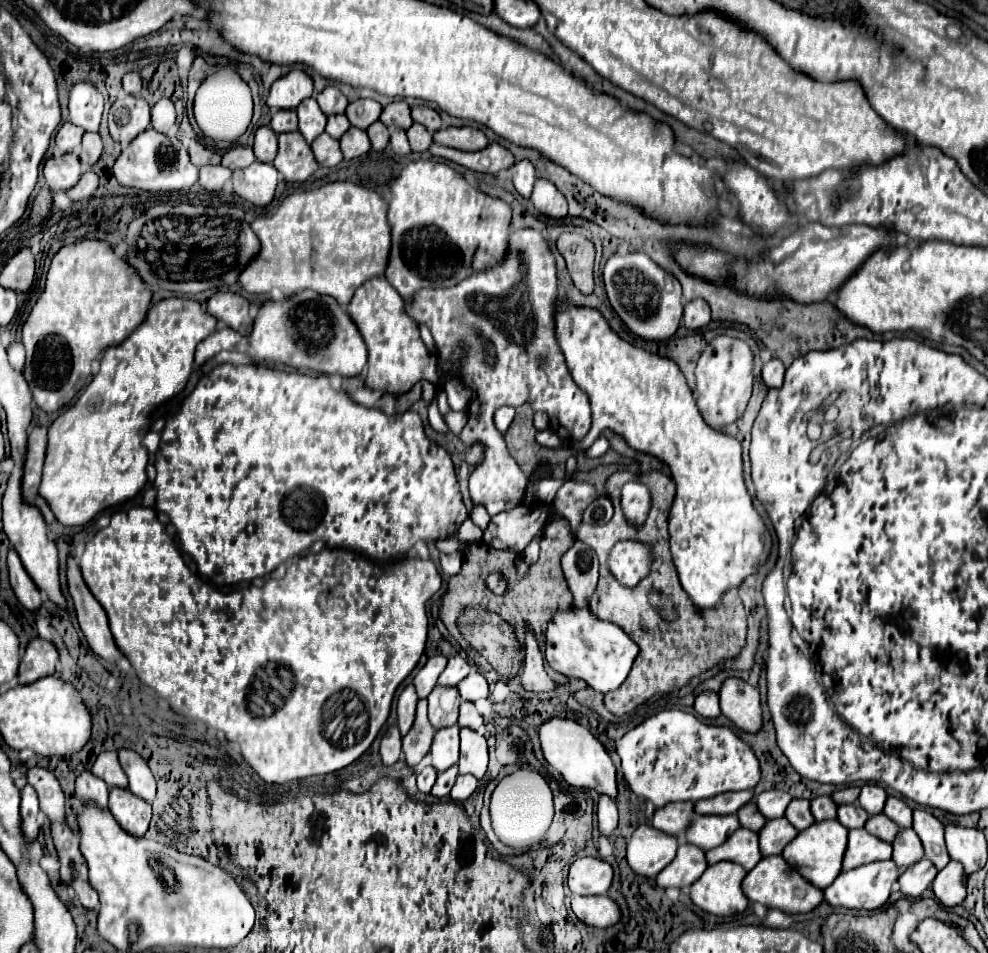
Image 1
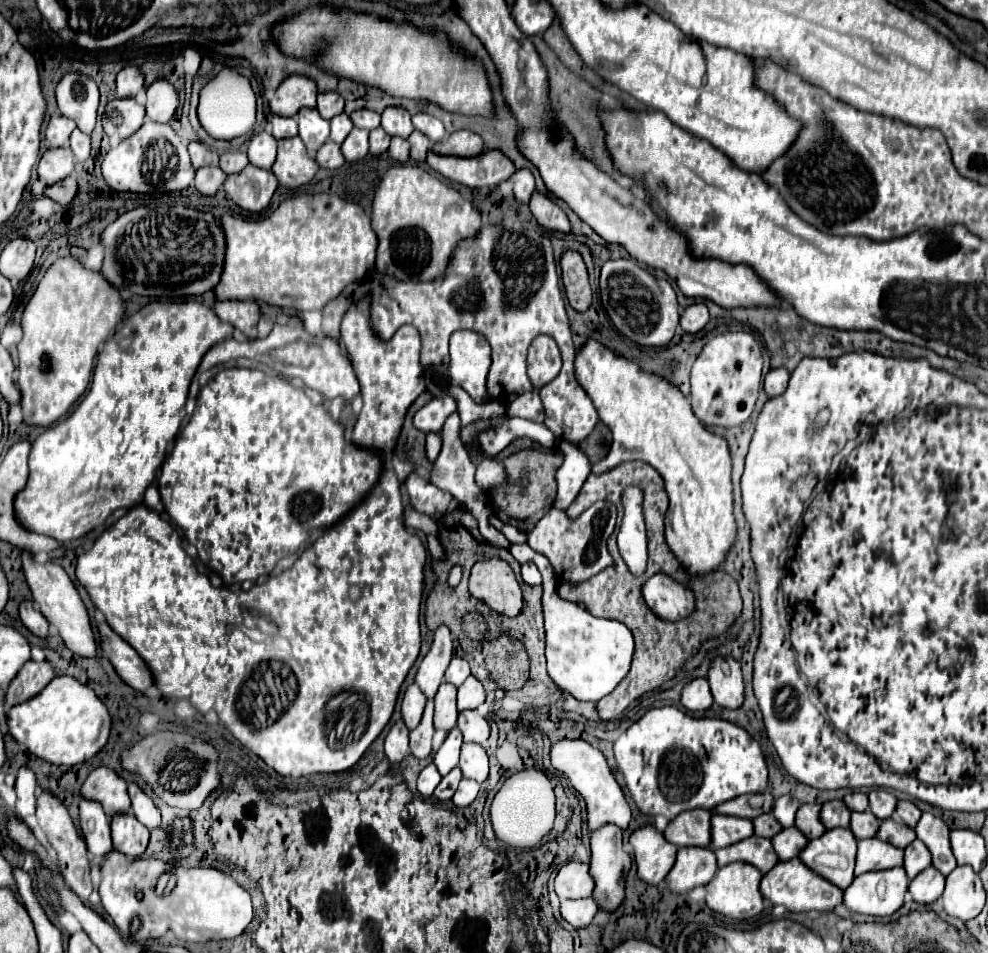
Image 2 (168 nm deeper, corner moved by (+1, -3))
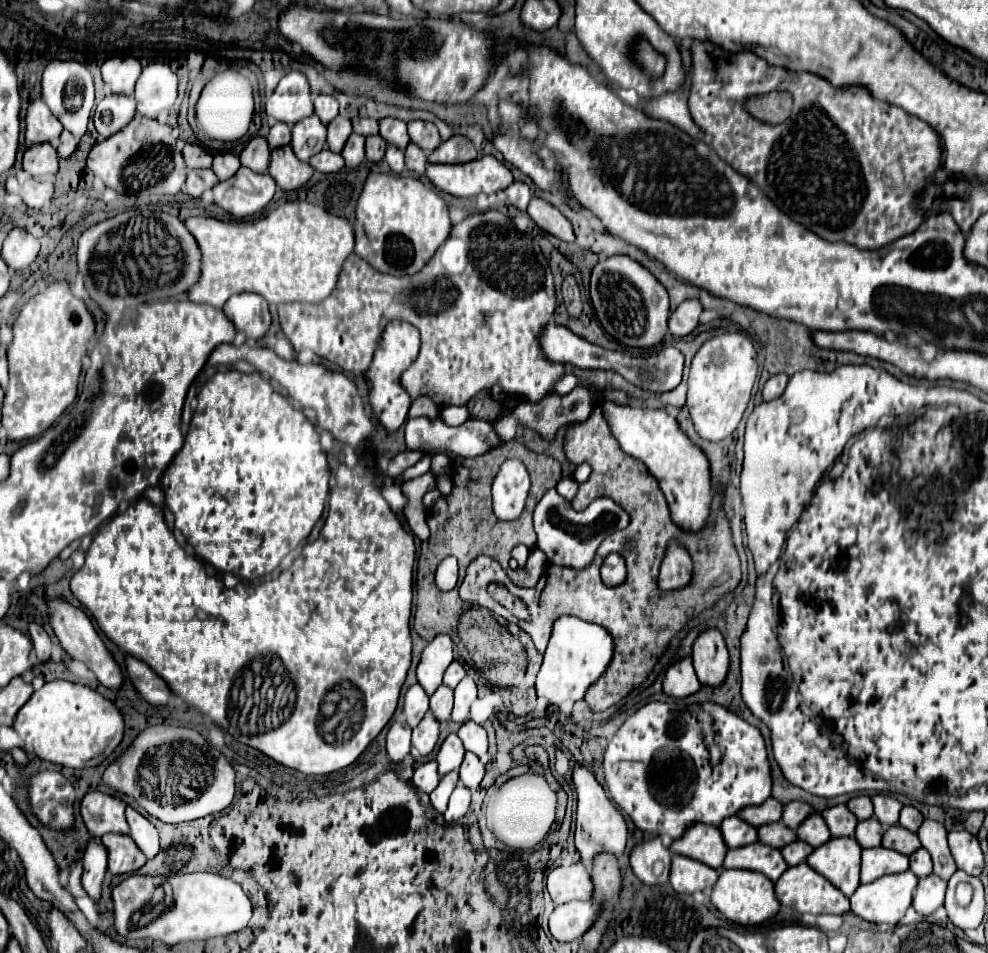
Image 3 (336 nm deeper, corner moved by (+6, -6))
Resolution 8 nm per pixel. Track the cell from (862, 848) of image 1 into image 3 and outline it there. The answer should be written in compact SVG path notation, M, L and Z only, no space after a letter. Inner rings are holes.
M877 846L877 848L865 848L861 854L861 882L873 882L879 876L905 872L909 868L909 858L901 852Z

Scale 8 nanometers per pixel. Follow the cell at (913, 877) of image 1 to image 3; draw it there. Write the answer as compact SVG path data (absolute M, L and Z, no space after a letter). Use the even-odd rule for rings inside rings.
M935 874L921 878L917 884L917 890L915 890L915 896L913 896L913 908L925 916L935 912L943 904L945 886L947 886L947 882Z

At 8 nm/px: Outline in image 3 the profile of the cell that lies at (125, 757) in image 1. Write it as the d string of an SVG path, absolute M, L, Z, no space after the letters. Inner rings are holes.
M127 806L127 822L129 822L129 836L135 840L135 844L143 850L147 858L153 858L159 852L159 832L157 828L139 814L133 806Z

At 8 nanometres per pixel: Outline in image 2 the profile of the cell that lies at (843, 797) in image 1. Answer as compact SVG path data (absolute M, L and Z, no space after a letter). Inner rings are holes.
M850 793L844 797L850 811L866 811L868 809L868 795L866 793Z

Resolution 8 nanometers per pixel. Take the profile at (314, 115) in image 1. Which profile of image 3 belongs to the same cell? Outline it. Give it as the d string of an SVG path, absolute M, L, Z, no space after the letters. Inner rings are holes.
M315 114L297 122L293 126L293 140L291 140L297 158L307 162L313 154L317 154L325 146L325 136L327 126L323 126Z

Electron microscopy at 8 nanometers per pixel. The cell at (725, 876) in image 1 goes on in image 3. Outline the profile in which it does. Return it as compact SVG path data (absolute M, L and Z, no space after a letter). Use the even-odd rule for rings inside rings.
M721 870L719 880L713 888L711 894L711 904L731 922L751 926L751 924L761 924L767 918L771 918L779 910L779 902L775 898L773 882L765 878L763 874L755 874L751 870Z

